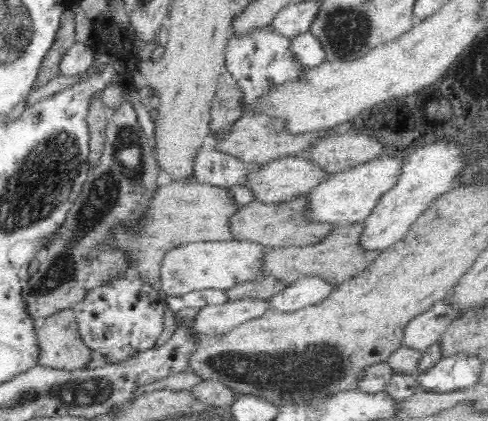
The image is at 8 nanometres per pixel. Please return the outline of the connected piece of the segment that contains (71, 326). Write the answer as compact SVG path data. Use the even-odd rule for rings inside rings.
M74 308L62 309L36 323L41 365L58 370L84 369L91 353L78 335Z

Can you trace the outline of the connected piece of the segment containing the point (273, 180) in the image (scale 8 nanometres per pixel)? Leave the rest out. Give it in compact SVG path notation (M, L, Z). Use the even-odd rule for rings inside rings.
M288 155L263 164L256 174L250 176L250 182L246 186L254 192L256 200L267 203L284 203L285 200L292 197L312 193L314 188L330 180L330 176L332 173L328 172L328 168L316 162L311 156Z

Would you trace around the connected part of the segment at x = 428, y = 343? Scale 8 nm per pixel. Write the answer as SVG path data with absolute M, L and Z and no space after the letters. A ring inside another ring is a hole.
M445 301L434 304L430 310L408 323L403 347L422 352L429 350L446 333L452 319L457 317L458 314L445 306Z

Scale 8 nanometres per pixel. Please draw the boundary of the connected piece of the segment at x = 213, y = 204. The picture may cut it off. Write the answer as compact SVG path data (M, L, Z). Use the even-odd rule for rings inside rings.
M174 182L164 187L158 188L156 198L154 198L154 210L150 210L150 216L148 216L148 222L146 226L140 230L140 236L137 236L137 232L130 232L130 234L118 234L116 241L124 247L130 247L134 249L134 255L136 255L136 262L134 262L134 271L137 271L142 280L152 285L157 292L161 288L160 268L164 260L164 256L174 250L174 248L180 248L186 244L194 242L220 242L220 241L232 241L236 239L234 235L234 229L232 229L232 220L238 212L240 212L240 204L238 199L234 196L234 192L230 190L230 187L217 187L210 184L204 184L196 182Z

